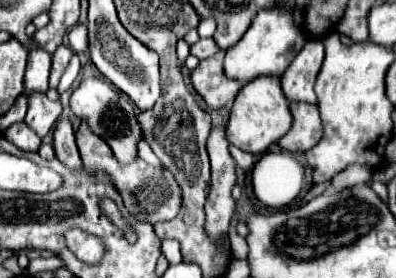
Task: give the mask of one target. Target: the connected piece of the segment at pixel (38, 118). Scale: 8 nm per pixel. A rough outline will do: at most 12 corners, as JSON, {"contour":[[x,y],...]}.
{"contour":[[28,94],[26,124],[44,138],[62,114],[46,94]]}

